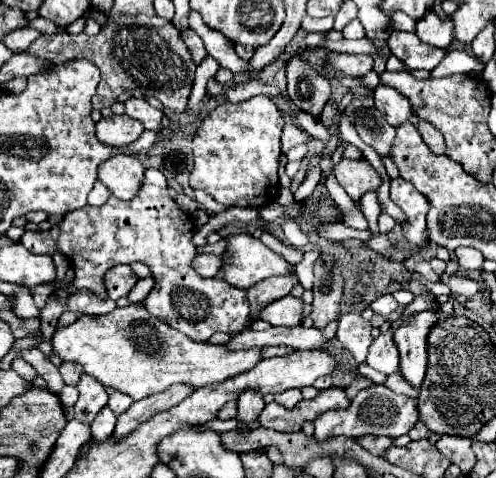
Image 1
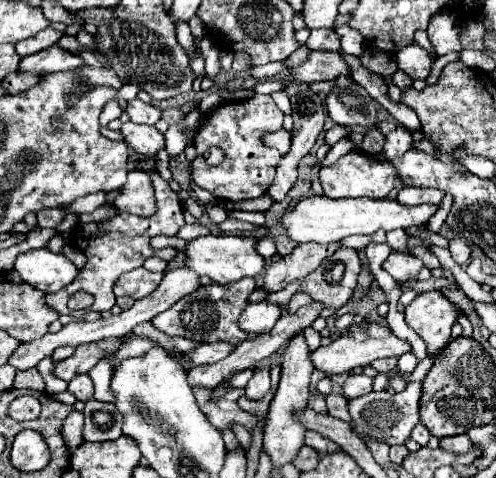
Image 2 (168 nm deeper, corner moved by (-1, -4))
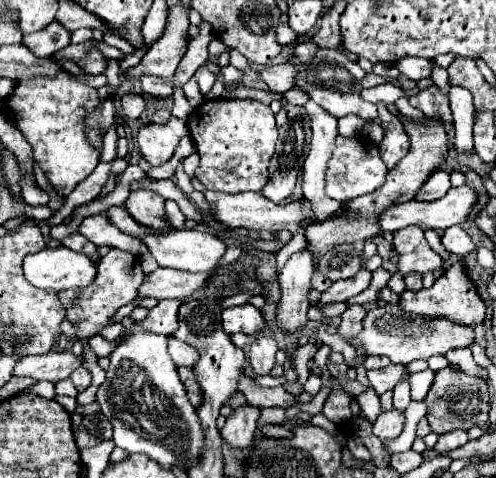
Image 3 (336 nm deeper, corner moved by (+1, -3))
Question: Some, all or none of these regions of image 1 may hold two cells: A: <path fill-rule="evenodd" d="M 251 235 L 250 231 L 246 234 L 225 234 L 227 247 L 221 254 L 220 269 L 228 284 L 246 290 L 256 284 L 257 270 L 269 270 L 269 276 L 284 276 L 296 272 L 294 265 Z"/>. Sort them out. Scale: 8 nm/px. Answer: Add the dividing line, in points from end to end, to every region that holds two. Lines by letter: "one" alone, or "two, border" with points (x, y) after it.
A: one

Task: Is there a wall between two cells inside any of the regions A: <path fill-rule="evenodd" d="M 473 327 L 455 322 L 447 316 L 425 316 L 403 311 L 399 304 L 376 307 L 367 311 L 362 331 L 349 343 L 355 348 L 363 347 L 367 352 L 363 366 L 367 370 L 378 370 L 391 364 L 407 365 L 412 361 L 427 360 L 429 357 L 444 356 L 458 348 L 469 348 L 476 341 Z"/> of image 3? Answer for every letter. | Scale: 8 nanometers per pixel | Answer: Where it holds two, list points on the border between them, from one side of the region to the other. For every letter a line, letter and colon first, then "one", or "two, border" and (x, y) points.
A: two, border (367, 354), (385, 356), (391, 363)

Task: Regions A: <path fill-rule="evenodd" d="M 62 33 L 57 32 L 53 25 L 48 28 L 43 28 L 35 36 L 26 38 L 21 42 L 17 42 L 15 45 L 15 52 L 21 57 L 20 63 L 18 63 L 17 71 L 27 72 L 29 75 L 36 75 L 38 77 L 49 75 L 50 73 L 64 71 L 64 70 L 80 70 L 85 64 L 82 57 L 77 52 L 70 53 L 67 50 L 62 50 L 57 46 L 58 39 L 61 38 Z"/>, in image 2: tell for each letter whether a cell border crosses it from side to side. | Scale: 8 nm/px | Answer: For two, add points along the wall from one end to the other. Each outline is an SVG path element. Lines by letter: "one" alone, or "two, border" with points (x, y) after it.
A: two, border (56, 45), (50, 45), (21, 58)

